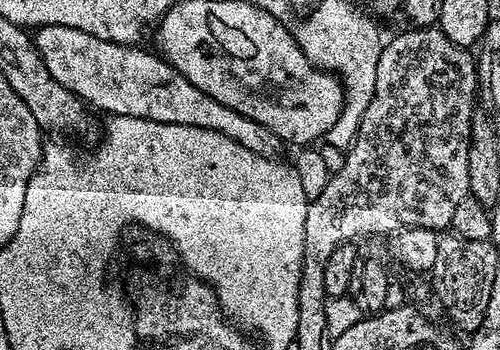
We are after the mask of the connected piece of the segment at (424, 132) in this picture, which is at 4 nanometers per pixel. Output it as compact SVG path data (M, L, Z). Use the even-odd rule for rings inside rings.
M407 28L404 34L388 41L381 52L381 60L377 60L377 88L373 92L373 100L369 100L369 108L365 108L365 116L361 116L361 128L357 128L357 136L346 151L345 168L341 172L330 175L324 190L323 206L331 206L331 214L343 214L343 243L358 239L358 234L394 235L401 230L425 228L443 232L450 227L453 212L461 200L469 197L469 144L471 143L471 122L477 113L477 58L468 47L453 44L449 36L445 36L438 28Z

